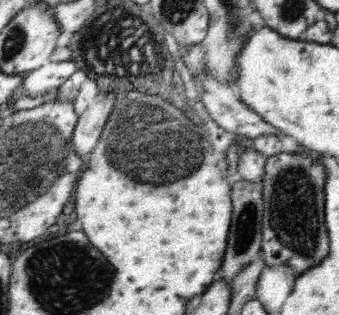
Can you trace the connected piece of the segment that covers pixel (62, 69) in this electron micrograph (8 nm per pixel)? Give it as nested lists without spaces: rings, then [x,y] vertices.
[[[57,61],[55,64],[44,64],[37,70],[23,76],[22,87],[31,97],[41,97],[55,87],[65,83],[77,71],[73,61]]]

